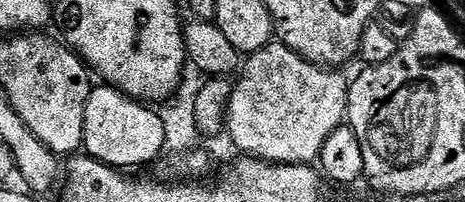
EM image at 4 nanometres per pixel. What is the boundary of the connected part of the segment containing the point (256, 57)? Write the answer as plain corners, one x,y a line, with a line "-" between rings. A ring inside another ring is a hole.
272,40
267,46
260,48
255,54
249,55
245,59
244,65
237,75
237,78
239,78
238,80
236,78
236,81
233,83
233,90
226,108
225,120
225,129
228,132
230,130
231,140
242,149
241,153
243,155
260,158
264,162
276,162
284,166
300,166
313,163
322,153
324,140
328,140
328,136
332,134
337,126
343,125
344,119
347,117
346,96
348,93
348,82
347,79
342,79
338,74
341,73
337,69
318,66
314,62
304,60
296,52
292,52
292,48
288,48
280,41

